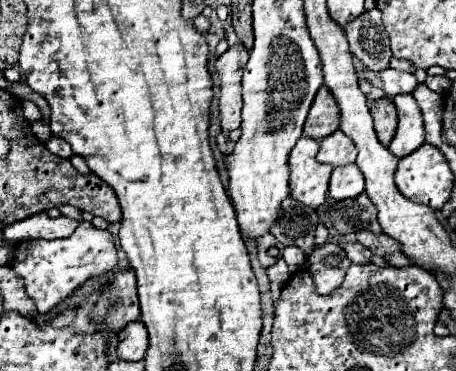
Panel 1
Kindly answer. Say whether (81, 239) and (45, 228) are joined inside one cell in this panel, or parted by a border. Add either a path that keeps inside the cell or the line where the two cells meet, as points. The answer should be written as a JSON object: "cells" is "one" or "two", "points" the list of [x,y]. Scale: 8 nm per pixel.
{"cells":"two","points":[[17,243],[37,239],[52,241],[69,238],[72,237],[72,234],[76,231],[76,228],[79,226],[79,223]]}

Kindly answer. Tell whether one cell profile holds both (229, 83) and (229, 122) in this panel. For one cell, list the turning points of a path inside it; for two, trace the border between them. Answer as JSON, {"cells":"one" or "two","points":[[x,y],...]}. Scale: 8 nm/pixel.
{"cells":"one","points":[[228,103]]}

